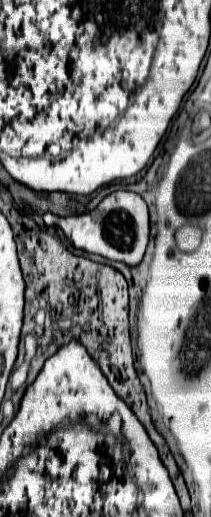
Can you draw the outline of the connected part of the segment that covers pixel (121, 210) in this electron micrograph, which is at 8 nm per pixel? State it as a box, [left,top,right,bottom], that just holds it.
[63,191,149,267]

